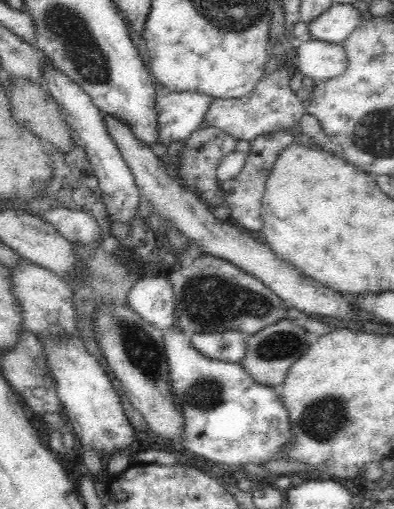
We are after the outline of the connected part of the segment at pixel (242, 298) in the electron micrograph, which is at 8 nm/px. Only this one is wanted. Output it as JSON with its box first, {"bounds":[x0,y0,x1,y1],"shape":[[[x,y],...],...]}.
{"bounds":[166,253,285,335],"shape":[[[194,253],[190,265],[166,275],[173,289],[174,316],[181,332],[234,330],[252,335],[281,320],[281,312],[285,312],[285,304],[261,280],[222,258]]]}

